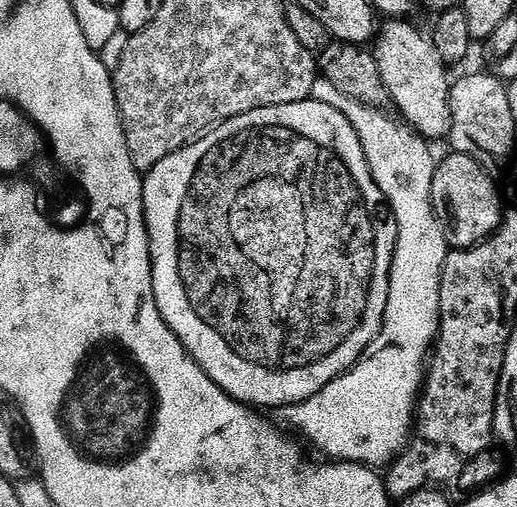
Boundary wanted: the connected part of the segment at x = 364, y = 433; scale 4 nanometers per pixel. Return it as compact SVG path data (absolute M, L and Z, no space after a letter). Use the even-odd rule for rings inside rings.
M319 77L314 83L310 98L323 102L343 114L356 128L356 136L364 148L368 168L380 188L380 192L390 205L398 225L398 243L394 249L394 263L390 269L390 291L388 304L384 312L382 327L378 335L368 344L368 348L358 358L353 368L334 378L316 396L298 402L295 406L281 407L282 422L299 430L312 445L327 454L327 459L339 462L356 462L360 466L371 468L385 467L394 461L406 448L412 434L412 419L416 414L416 399L424 382L424 363L431 353L434 339L438 337L438 313L440 312L440 280L444 260L448 253L446 237L442 225L434 217L432 204L432 176L436 157L430 146L414 130L409 130L397 117L389 118L377 105L361 102L352 96L346 96L327 78Z

